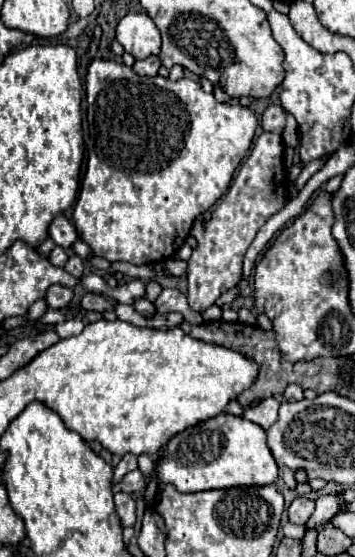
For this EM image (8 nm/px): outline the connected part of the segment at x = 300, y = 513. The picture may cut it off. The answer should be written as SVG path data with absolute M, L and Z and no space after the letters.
M297 497L291 505L289 505L289 521L297 523L297 525L305 525L307 519L311 517L315 509L315 501L307 499L307 497Z

